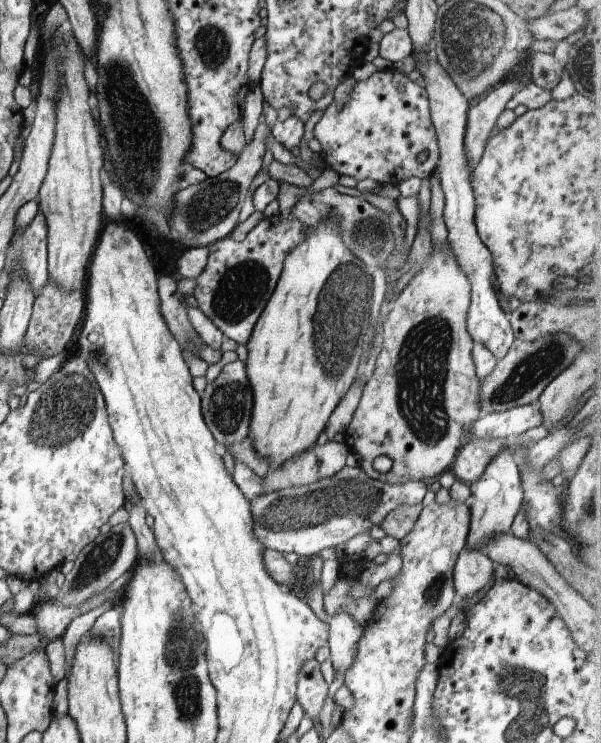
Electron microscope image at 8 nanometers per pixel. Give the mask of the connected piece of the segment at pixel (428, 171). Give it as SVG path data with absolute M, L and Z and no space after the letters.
M393 68L376 71L368 80L357 82L342 106L333 101L314 126L314 139L322 147L319 156L325 167L333 169L340 176L354 177L357 181L370 178L382 185L391 183L398 186L412 176L429 178L436 171L439 158L426 90L412 82L408 75L400 74Z

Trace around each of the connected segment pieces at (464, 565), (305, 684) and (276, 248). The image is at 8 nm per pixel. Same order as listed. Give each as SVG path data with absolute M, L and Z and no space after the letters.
M464 548L453 569L455 592L462 598L472 597L488 584L495 568L496 564L481 549Z
M315 659L307 661L297 677L297 702L316 725L319 725L319 714L328 694L329 684L323 678L321 664Z
M291 214L288 220L264 218L242 242L227 238L207 246L209 256L204 271L193 280L193 296L198 309L238 345L248 345L255 325L272 297L288 252L305 240L306 228Z

